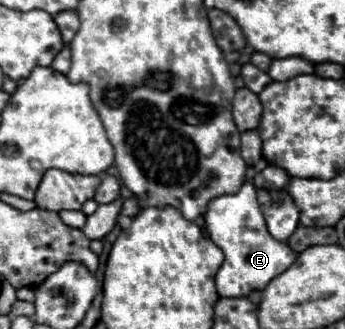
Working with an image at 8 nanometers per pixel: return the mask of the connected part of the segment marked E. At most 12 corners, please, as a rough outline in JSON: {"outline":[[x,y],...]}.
{"outline":[[251,183],[207,207],[219,297],[265,289],[297,259]]}

